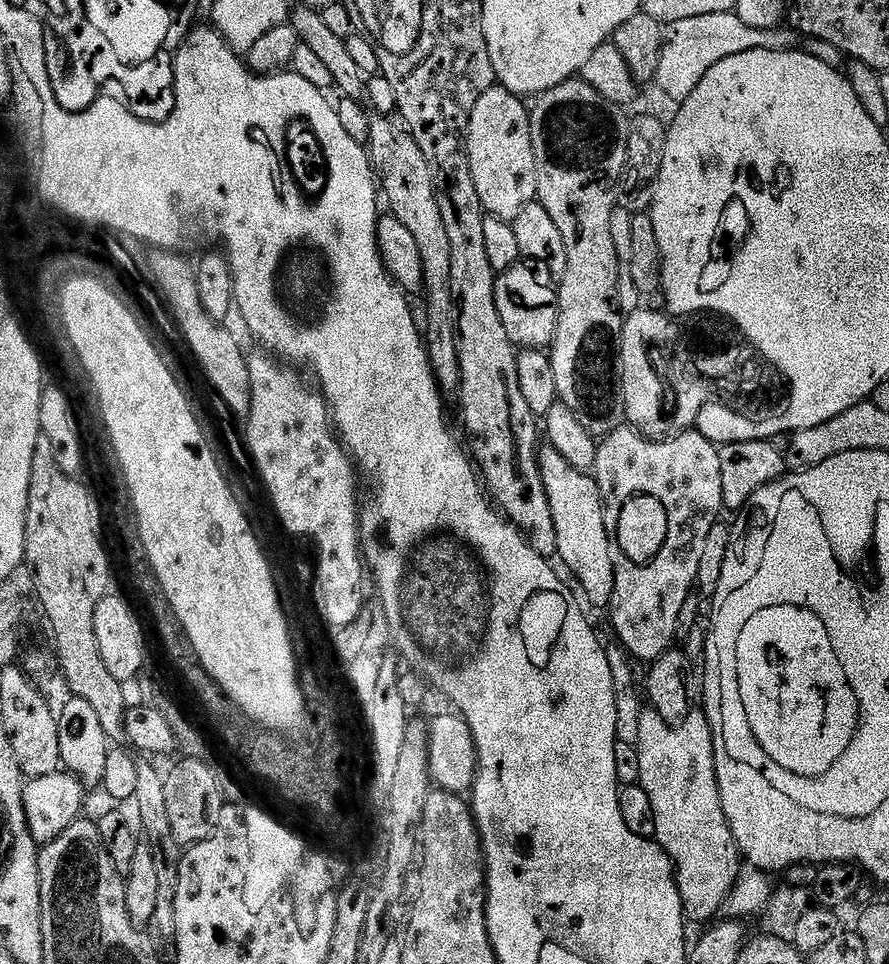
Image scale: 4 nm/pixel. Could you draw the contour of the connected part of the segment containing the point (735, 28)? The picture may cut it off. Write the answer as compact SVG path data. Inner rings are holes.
M735 11L685 18L667 25L654 84L655 87L660 87L670 99L683 102L694 90L694 86L698 86L698 82L706 78L706 70L722 62L722 58L730 58L734 54L746 54L750 50L786 52L799 49L801 44L802 37L795 27L754 29L742 22L742 18L737 16Z

